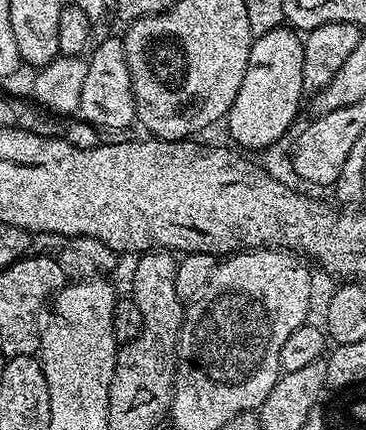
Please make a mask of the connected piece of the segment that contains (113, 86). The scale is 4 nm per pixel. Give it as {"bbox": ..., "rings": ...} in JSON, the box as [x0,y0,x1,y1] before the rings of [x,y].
{"bbox":[78,38,137,132],"rings":[[[122,38],[103,39],[94,44],[87,59],[85,86],[81,89],[81,105],[78,114],[82,121],[95,128],[107,130],[117,129],[126,132],[128,126],[137,119],[137,96],[131,73],[131,65],[127,51],[123,48]]]}

